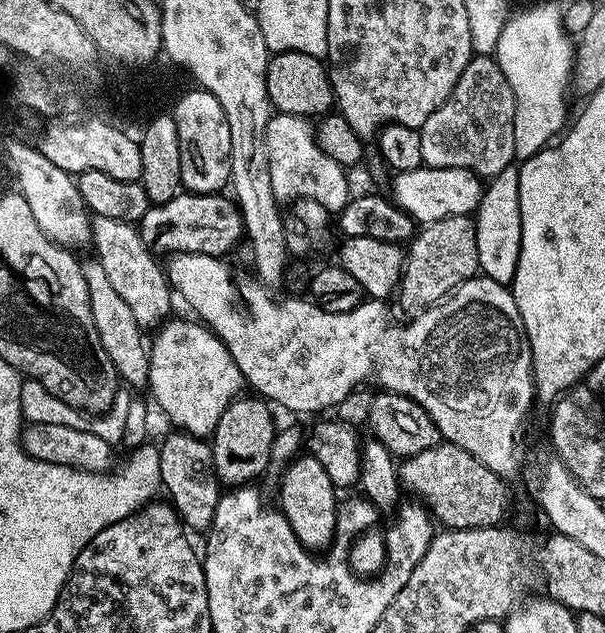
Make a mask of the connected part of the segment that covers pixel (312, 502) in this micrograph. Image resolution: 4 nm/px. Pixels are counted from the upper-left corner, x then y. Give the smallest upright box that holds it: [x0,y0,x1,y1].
[277,453,341,553]

